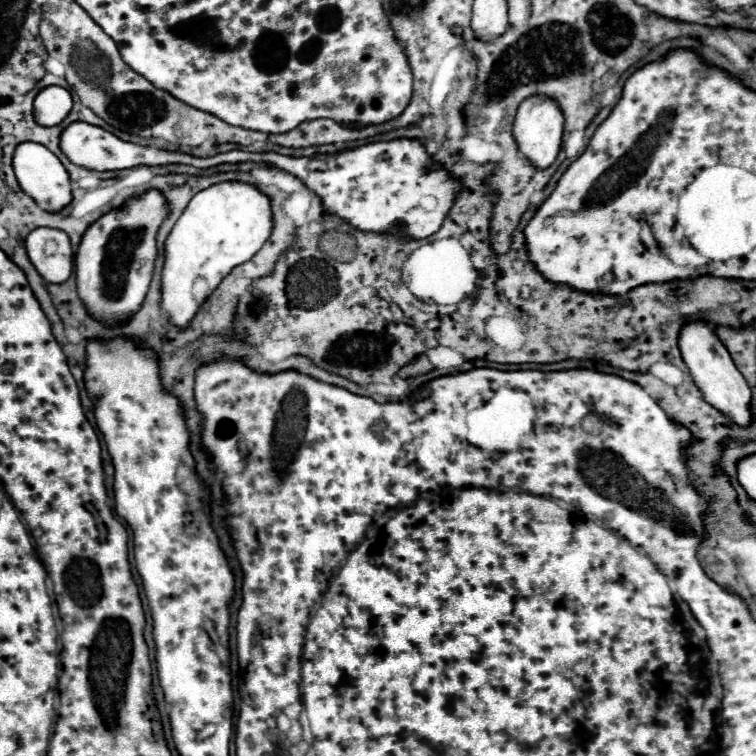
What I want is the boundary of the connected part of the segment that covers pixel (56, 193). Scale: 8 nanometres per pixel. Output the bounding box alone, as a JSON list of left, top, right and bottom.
[12,141,72,211]

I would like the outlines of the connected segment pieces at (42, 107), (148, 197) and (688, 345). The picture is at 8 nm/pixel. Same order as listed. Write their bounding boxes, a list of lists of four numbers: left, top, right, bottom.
[[34,87,72,125],[76,189,170,323],[678,321,752,425]]

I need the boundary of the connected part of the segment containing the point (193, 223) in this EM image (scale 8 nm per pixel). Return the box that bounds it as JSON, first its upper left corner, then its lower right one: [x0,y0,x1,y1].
[162,181,274,327]

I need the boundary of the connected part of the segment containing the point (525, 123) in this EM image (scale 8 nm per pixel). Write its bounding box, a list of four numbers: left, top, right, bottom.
[512,95,564,169]

